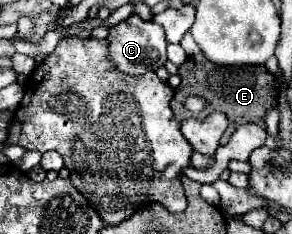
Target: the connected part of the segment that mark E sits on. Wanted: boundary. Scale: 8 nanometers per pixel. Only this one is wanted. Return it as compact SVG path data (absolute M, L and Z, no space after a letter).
M203 54L189 56L185 64L179 66L179 76L181 84L175 90L175 96L171 100L171 108L175 118L181 122L189 116L189 110L185 110L185 100L189 96L199 96L207 102L207 108L201 114L207 112L223 112L229 118L229 126L225 130L225 138L221 138L221 144L227 144L229 136L239 128L241 124L253 122L253 124L263 124L265 110L275 104L275 92L273 92L273 82L275 76L271 76L265 66L215 66L209 60L205 60Z

